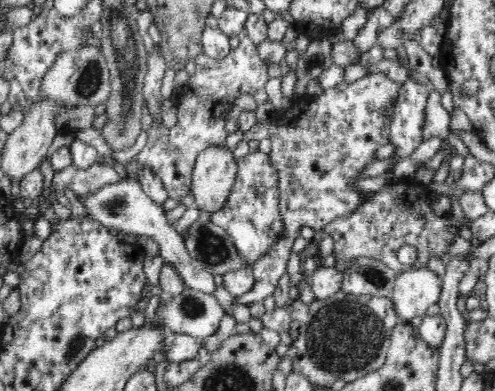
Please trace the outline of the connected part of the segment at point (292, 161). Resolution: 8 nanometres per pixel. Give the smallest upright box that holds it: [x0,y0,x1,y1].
[235,73,399,306]

